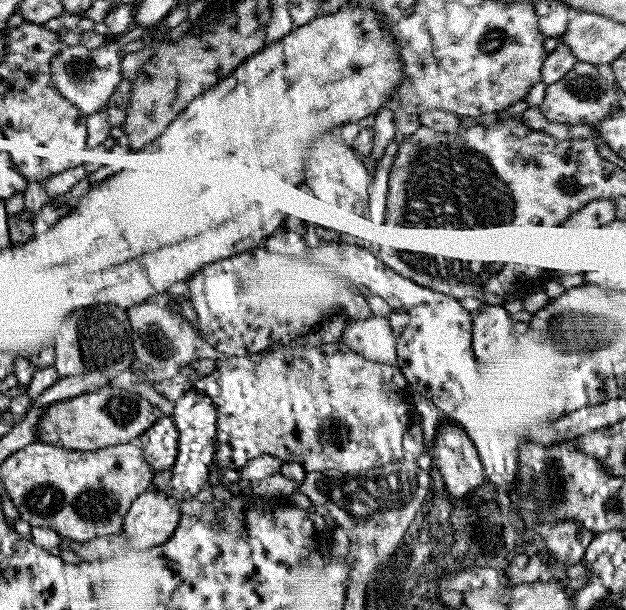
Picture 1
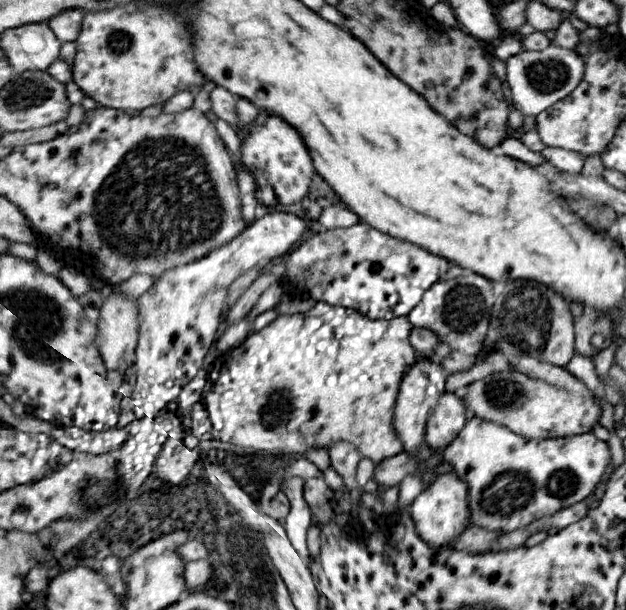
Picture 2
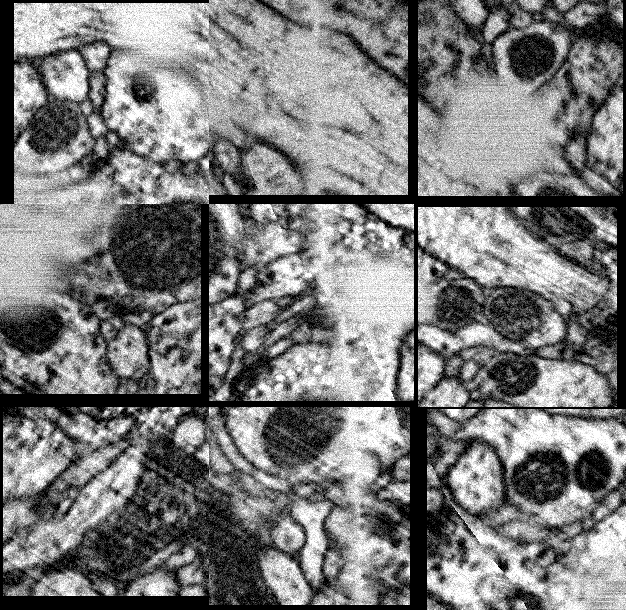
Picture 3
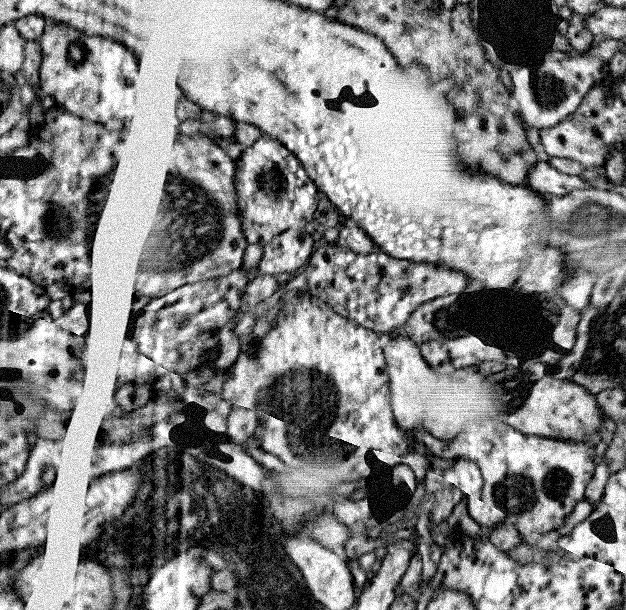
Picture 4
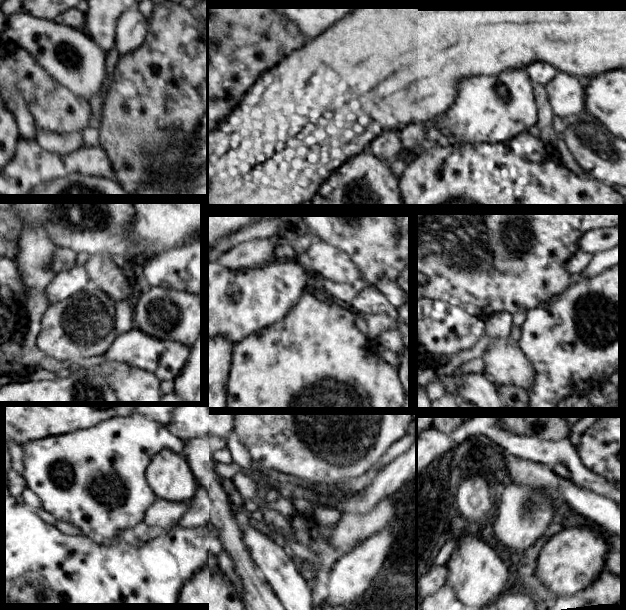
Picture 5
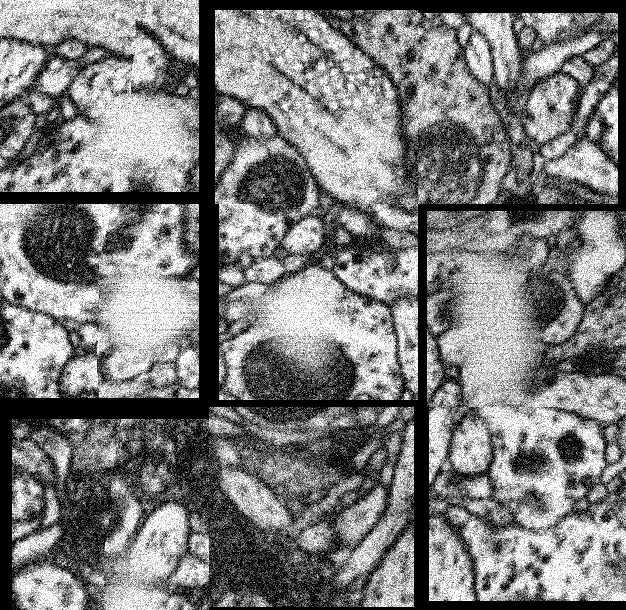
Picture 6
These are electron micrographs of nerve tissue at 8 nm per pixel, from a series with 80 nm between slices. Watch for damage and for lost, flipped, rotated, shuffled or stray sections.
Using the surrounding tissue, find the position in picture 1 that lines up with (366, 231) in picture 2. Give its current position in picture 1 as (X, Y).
(253, 257)

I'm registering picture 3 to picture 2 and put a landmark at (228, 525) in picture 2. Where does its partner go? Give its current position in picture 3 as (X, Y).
(216, 553)

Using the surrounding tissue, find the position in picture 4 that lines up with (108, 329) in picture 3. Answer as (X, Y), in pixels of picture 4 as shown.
(57, 306)

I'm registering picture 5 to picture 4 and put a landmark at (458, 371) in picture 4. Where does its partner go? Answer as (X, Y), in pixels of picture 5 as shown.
(149, 374)

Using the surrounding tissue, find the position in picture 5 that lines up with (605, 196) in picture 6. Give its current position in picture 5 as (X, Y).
(11, 208)

